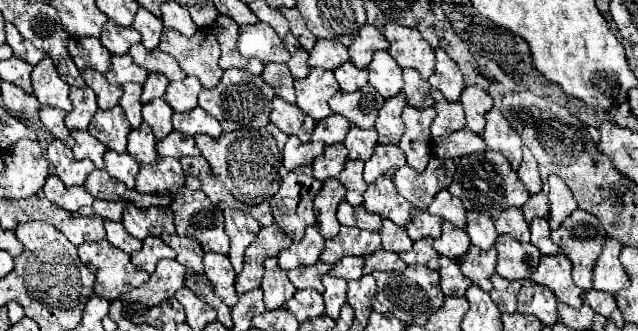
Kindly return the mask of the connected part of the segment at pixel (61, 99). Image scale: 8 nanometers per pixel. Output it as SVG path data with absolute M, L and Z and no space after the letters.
M44 57L32 71L32 87L34 87L34 97L42 105L50 105L56 109L70 111L70 87L64 83L50 61L50 57Z

